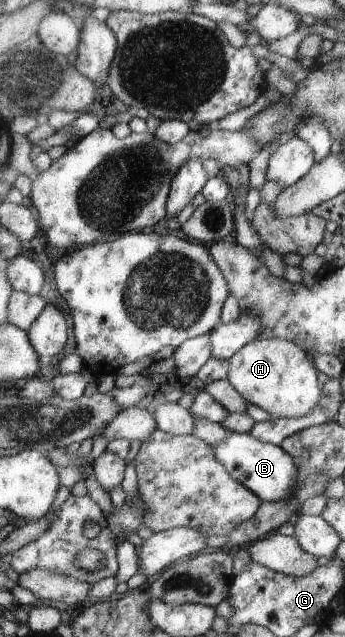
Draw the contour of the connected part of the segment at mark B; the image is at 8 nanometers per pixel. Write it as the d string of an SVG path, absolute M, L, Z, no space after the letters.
M230 432L229 436L213 447L217 460L220 460L232 474L234 479L243 483L263 502L283 502L292 504L297 499L297 474L299 467L293 455L281 445L266 443L248 434Z

